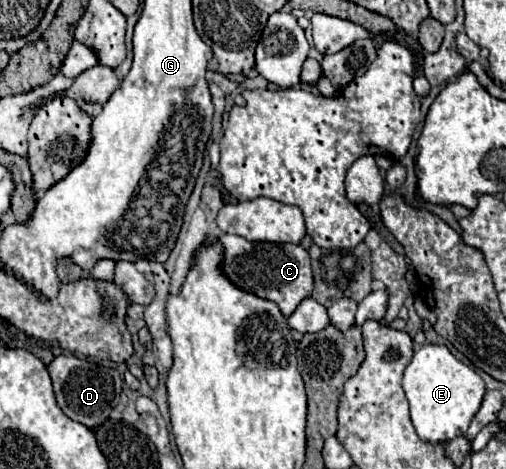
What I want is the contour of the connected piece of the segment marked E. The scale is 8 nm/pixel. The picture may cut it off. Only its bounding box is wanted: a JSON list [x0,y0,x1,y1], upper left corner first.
[403,345,485,443]

